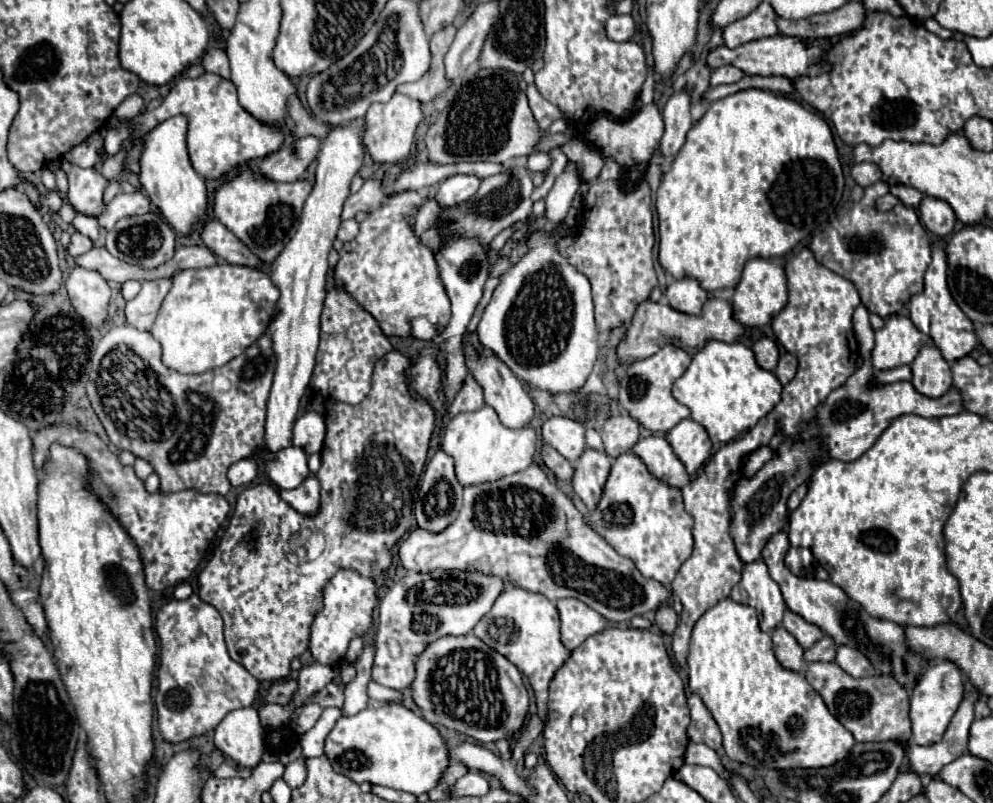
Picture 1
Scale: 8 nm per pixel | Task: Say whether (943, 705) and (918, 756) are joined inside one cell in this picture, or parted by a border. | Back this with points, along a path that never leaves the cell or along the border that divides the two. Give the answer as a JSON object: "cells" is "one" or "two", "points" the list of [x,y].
{"cells":"two","points":[[911,743],[931,746],[933,743],[941,741],[964,695]]}

